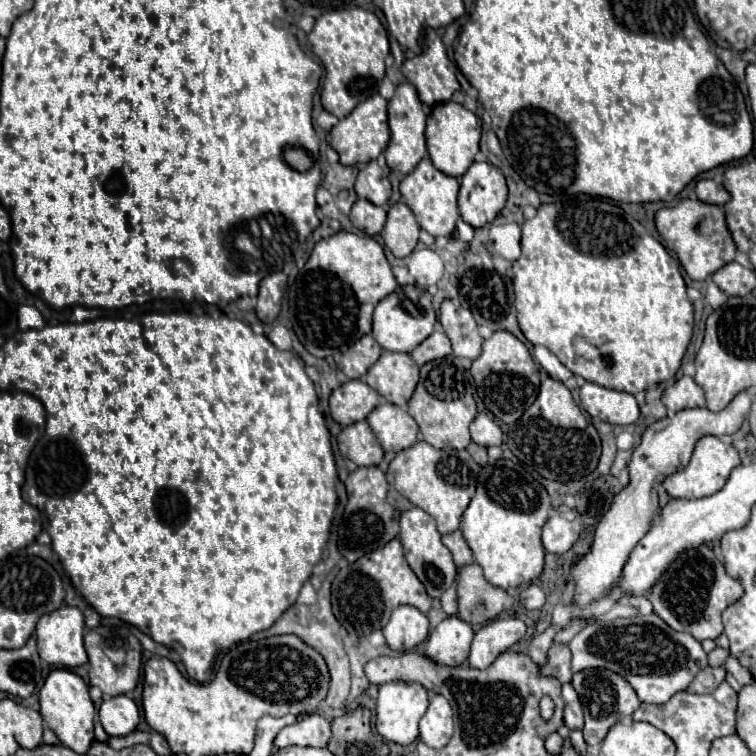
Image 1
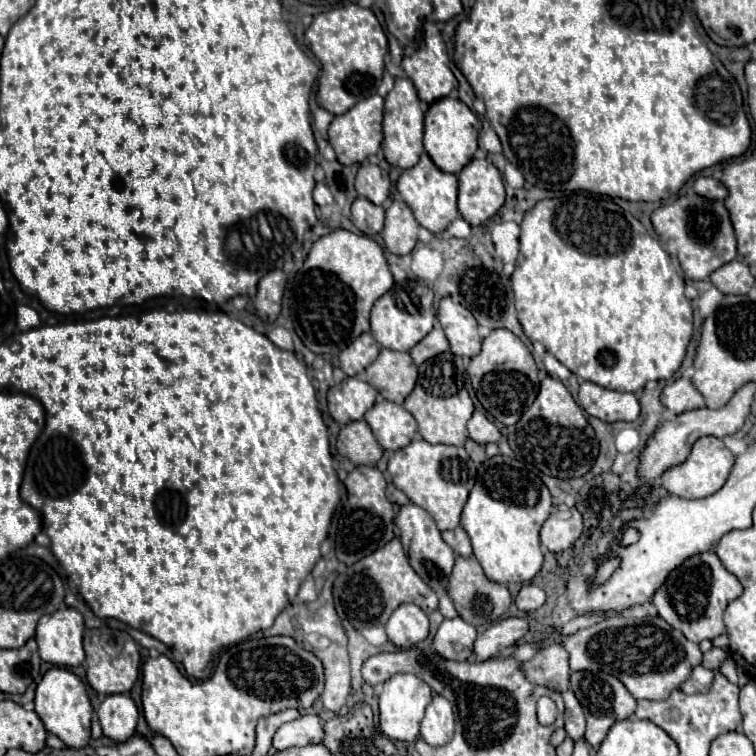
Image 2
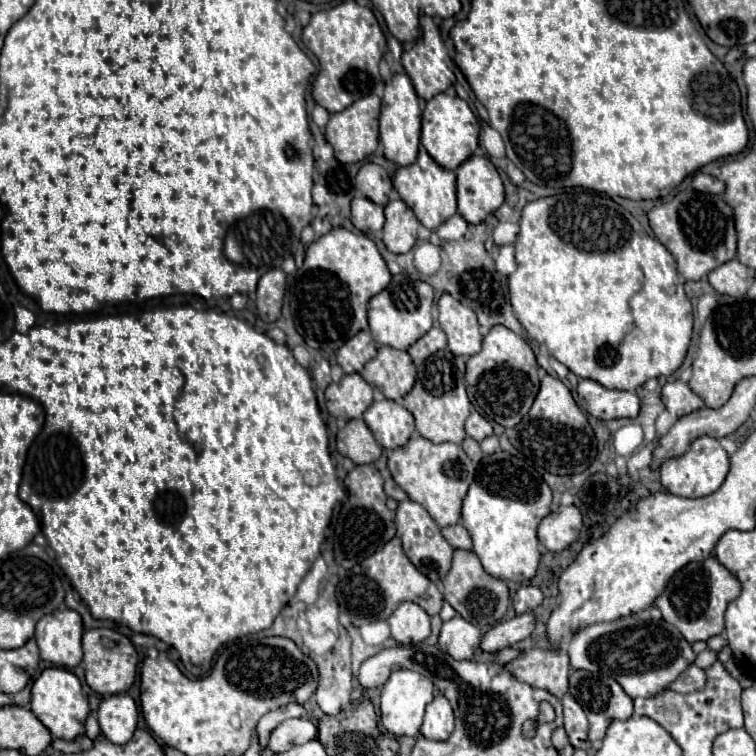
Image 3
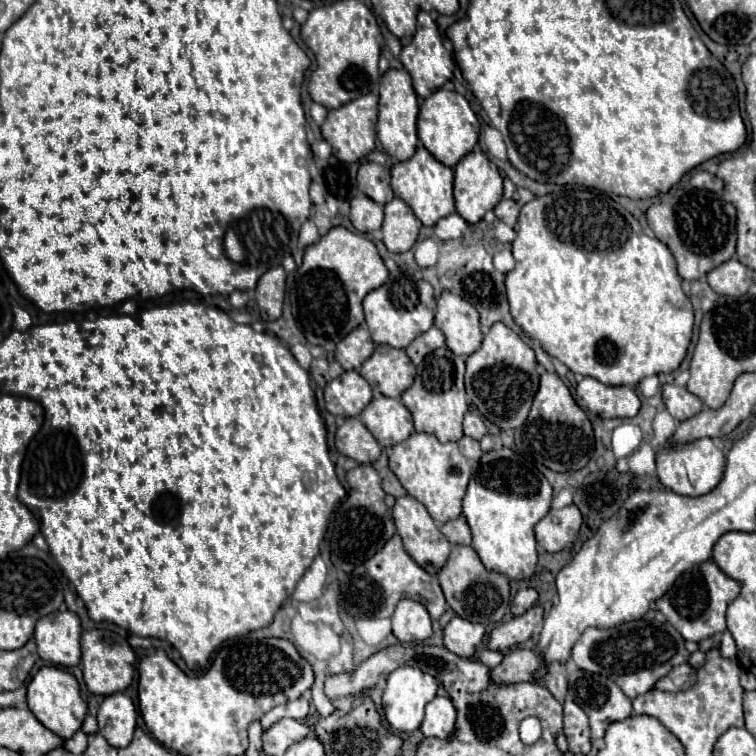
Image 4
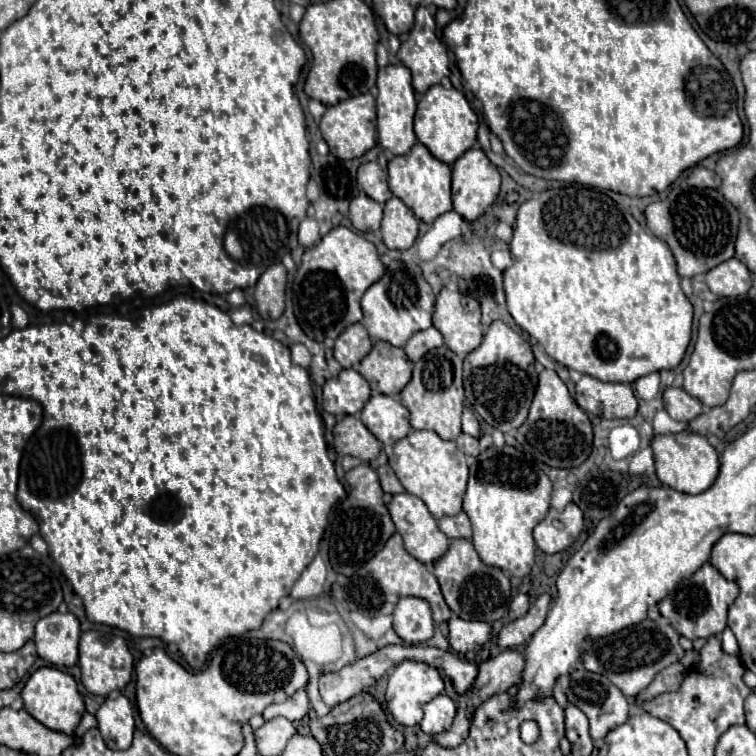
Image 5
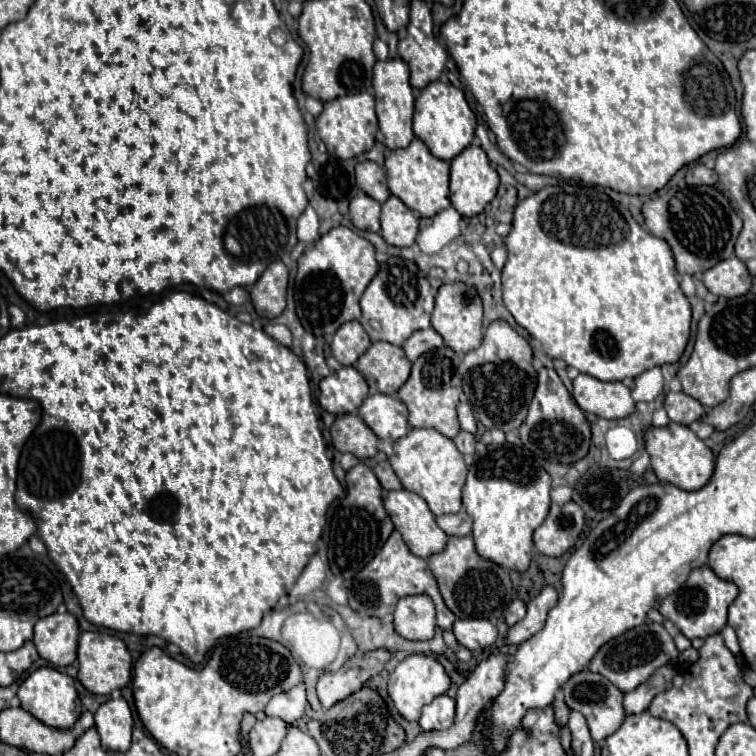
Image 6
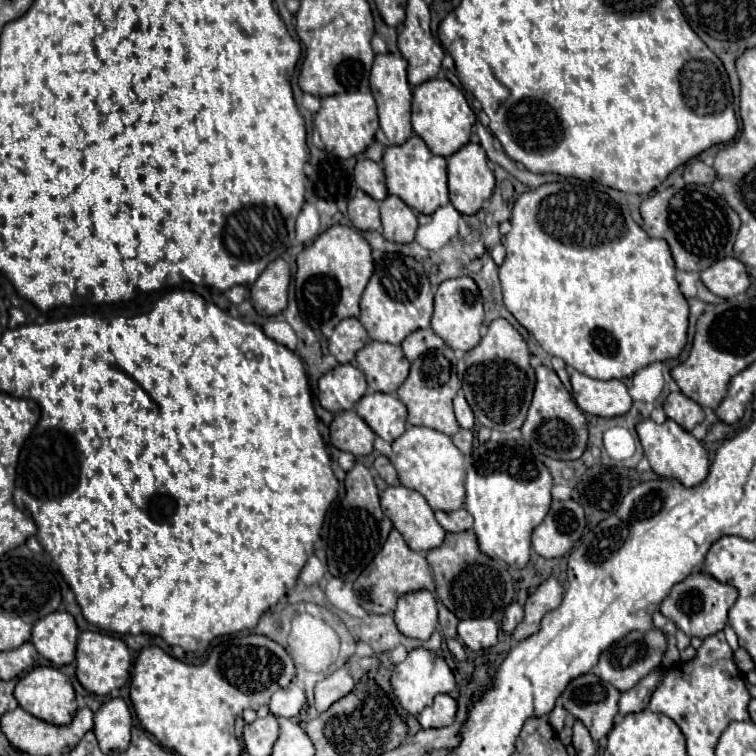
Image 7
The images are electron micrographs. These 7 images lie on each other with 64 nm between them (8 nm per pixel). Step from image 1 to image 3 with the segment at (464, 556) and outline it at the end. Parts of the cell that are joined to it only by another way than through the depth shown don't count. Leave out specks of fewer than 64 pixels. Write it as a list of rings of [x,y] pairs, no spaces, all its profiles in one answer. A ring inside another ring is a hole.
[[[454,524],[454,526],[446,526],[442,528],[442,536],[448,540],[450,546],[454,548],[472,548],[472,540],[468,530],[462,524]]]

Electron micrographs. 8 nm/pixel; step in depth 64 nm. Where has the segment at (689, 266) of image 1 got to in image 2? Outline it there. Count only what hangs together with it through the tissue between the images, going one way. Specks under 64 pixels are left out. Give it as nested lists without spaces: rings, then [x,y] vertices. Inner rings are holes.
[[[698,194],[678,196],[672,204],[664,204],[652,212],[652,226],[662,248],[680,262],[688,280],[704,280],[716,268],[736,258],[736,236],[722,200],[708,200]]]

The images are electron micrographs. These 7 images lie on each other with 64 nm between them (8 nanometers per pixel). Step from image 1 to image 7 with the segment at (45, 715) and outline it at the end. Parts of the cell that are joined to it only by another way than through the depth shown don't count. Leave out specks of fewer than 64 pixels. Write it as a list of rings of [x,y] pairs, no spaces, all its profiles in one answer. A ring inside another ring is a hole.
[[[38,666],[38,668],[30,670],[24,678],[20,678],[14,688],[14,698],[18,700],[20,708],[24,708],[28,714],[32,714],[44,722],[56,724],[56,726],[70,724],[72,716],[78,710],[76,700],[74,700],[74,688],[72,688],[68,676],[62,674],[60,670],[56,670],[54,666]]]

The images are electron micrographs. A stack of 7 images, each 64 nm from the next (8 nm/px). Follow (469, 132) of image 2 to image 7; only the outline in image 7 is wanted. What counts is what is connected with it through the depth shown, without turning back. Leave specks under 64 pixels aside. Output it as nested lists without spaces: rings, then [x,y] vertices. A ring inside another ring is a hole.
[[[440,78],[426,80],[414,86],[412,96],[414,96],[412,98],[412,128],[428,144],[432,152],[448,158],[452,152],[460,150],[470,140],[470,132],[476,122],[476,116],[470,110],[464,94],[450,80],[440,80]]]

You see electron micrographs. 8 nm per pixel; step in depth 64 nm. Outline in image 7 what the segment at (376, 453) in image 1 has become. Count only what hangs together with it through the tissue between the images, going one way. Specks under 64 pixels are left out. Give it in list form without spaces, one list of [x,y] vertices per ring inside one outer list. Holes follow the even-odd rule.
[[[338,412],[330,424],[330,442],[338,450],[350,452],[354,456],[366,456],[372,452],[376,434],[370,426],[354,412]]]

